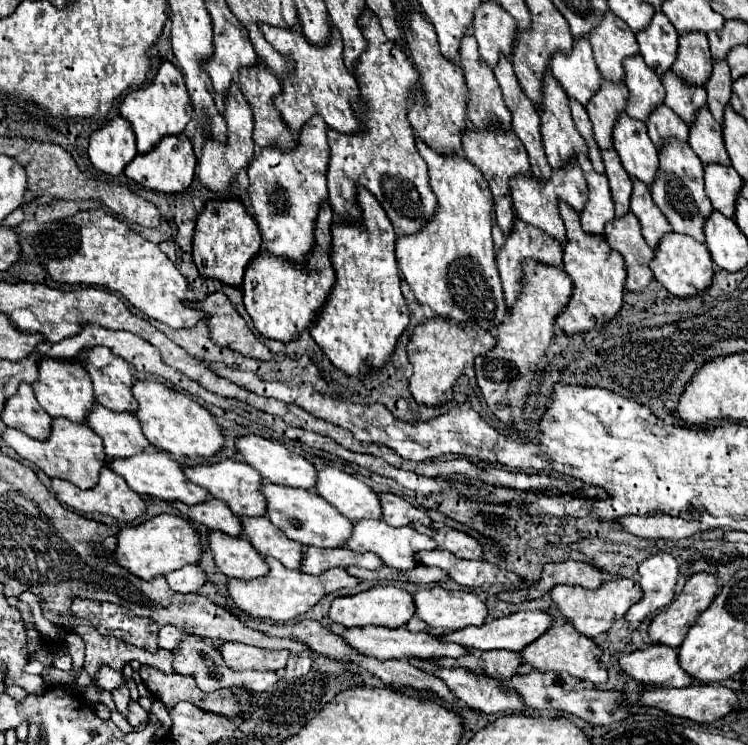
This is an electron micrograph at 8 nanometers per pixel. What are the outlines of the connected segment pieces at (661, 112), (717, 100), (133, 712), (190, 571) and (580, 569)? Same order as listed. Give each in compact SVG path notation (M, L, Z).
M666 104L658 106L658 110L654 110L654 114L650 114L650 118L646 118L646 128L648 128L648 136L652 138L656 148L660 148L664 144L664 140L670 136L674 136L682 142L688 140L688 124L682 122L682 118L674 116L674 112Z
M714 62L710 72L710 82L706 82L708 90L708 110L716 118L716 122L722 124L724 106L730 102L732 94L732 80L730 80L730 68L726 62Z
M132 700L132 702L130 702L130 710L128 710L126 720L130 722L130 726L138 726L140 722L148 722L148 712L146 712L136 700Z
M184 566L180 570L174 570L166 574L166 580L174 592L180 594L192 594L196 592L208 578L200 566Z
M558 562L558 564L546 564L542 572L542 580L538 582L538 588L542 592L550 592L558 584L568 584L568 586L582 586L582 588L596 588L602 578L602 570L588 564L588 562Z

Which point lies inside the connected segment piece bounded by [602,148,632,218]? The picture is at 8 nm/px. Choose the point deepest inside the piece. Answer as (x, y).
(620, 184)

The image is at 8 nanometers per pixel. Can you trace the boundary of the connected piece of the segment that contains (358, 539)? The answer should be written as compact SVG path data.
M360 520L354 524L354 532L346 544L346 548L354 550L354 552L374 552L382 558L382 562L394 570L410 570L412 566L418 566L416 554L422 550L436 550L436 542L426 536L416 532L410 526L404 528L394 528L388 526L384 520Z

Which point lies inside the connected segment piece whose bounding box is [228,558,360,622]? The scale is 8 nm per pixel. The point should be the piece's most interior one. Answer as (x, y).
(283, 594)

